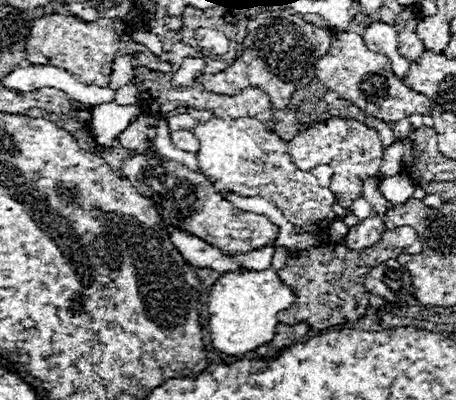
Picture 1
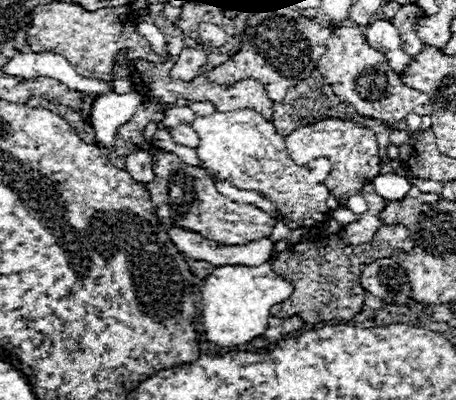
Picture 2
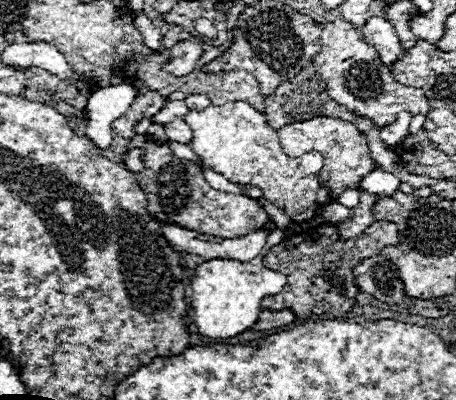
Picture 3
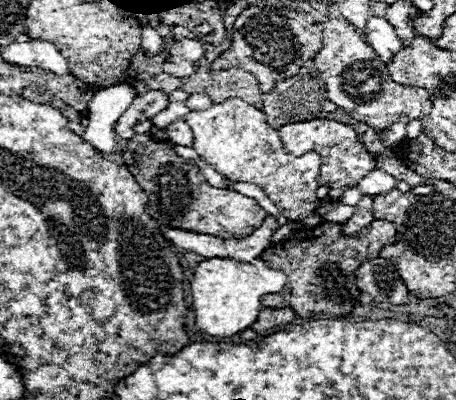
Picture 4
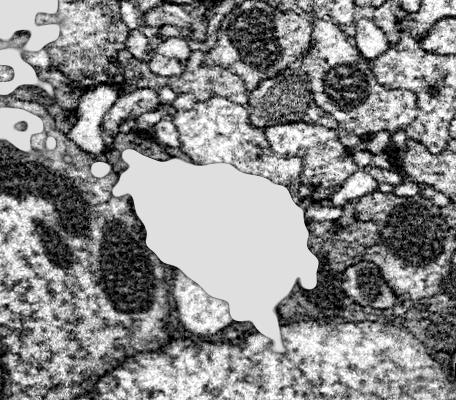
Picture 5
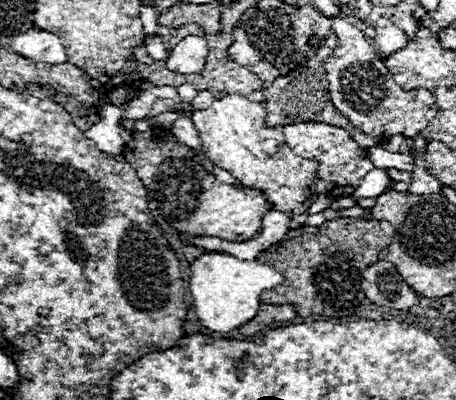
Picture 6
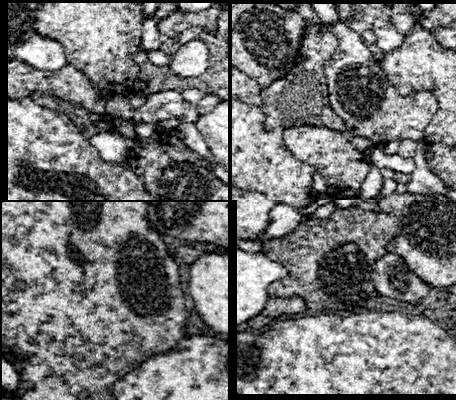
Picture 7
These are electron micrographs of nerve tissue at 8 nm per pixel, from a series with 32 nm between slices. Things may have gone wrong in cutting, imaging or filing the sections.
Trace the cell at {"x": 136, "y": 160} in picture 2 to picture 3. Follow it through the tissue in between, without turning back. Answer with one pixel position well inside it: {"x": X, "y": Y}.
{"x": 132, "y": 158}

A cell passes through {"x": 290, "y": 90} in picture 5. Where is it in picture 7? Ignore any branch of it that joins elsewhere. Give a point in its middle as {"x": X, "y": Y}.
{"x": 301, "y": 100}

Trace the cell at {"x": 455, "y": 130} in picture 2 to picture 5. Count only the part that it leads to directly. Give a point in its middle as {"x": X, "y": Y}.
{"x": 440, "y": 83}

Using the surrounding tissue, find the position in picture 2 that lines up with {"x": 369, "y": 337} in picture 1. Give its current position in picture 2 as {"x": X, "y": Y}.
{"x": 362, "y": 334}

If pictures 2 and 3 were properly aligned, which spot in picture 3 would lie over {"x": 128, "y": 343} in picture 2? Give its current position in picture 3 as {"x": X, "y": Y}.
{"x": 118, "y": 336}

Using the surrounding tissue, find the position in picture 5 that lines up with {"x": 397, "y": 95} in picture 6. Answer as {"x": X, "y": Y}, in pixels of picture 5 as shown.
{"x": 378, "y": 96}

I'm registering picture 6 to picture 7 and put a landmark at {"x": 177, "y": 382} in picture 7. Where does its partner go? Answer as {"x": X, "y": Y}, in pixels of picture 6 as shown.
{"x": 174, "y": 377}

